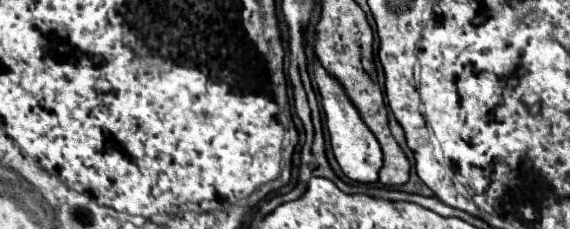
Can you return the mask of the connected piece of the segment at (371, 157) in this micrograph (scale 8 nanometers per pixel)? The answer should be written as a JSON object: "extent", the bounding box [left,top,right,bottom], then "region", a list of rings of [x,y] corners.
{"extent":[316,62,382,184],"region":[[[316,62],[316,84],[318,84],[318,90],[322,94],[322,106],[326,112],[326,124],[330,130],[332,150],[334,150],[334,156],[336,156],[342,172],[356,182],[366,182],[366,184],[376,182],[378,170],[382,166],[382,152],[380,152],[380,144],[378,144],[376,136],[362,122],[356,108],[352,106],[352,102],[344,94],[342,86],[336,80],[332,80],[332,76],[328,76],[318,62]]]}

